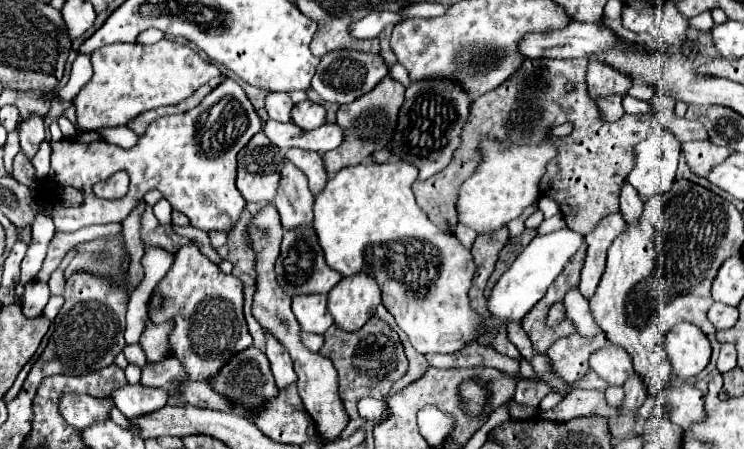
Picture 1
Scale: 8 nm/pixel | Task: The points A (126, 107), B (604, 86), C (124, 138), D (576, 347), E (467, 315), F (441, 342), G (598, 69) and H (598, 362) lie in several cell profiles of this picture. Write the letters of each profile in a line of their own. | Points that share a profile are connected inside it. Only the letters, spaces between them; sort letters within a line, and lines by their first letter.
A
B G
C
D
E F
H

